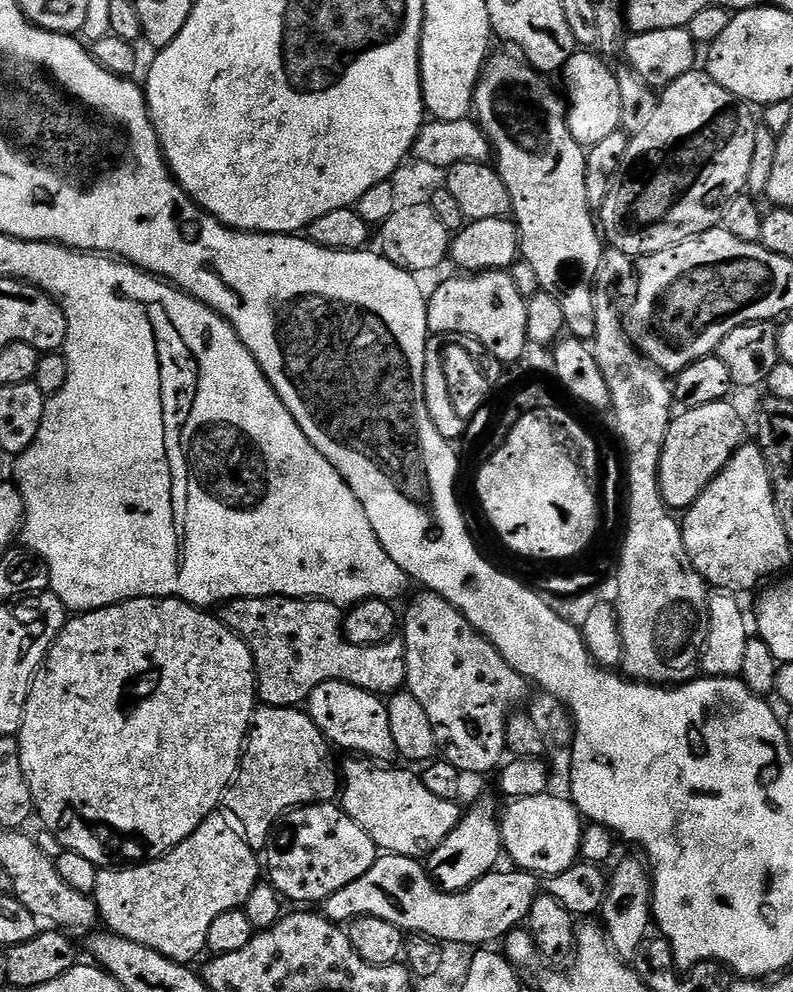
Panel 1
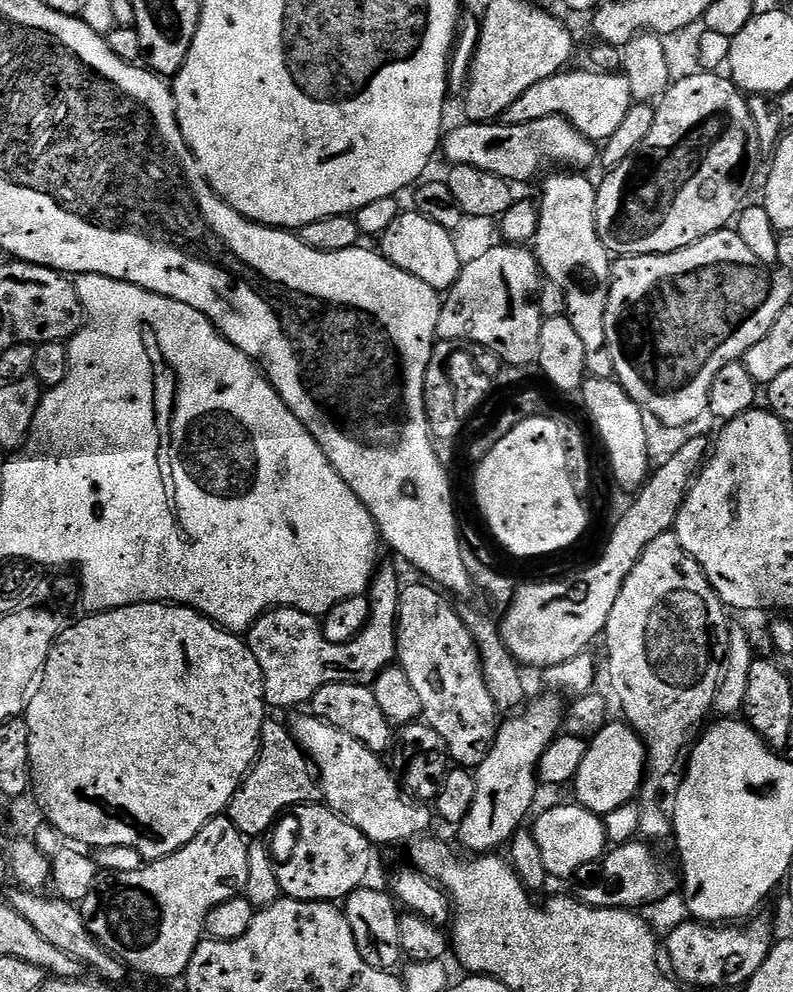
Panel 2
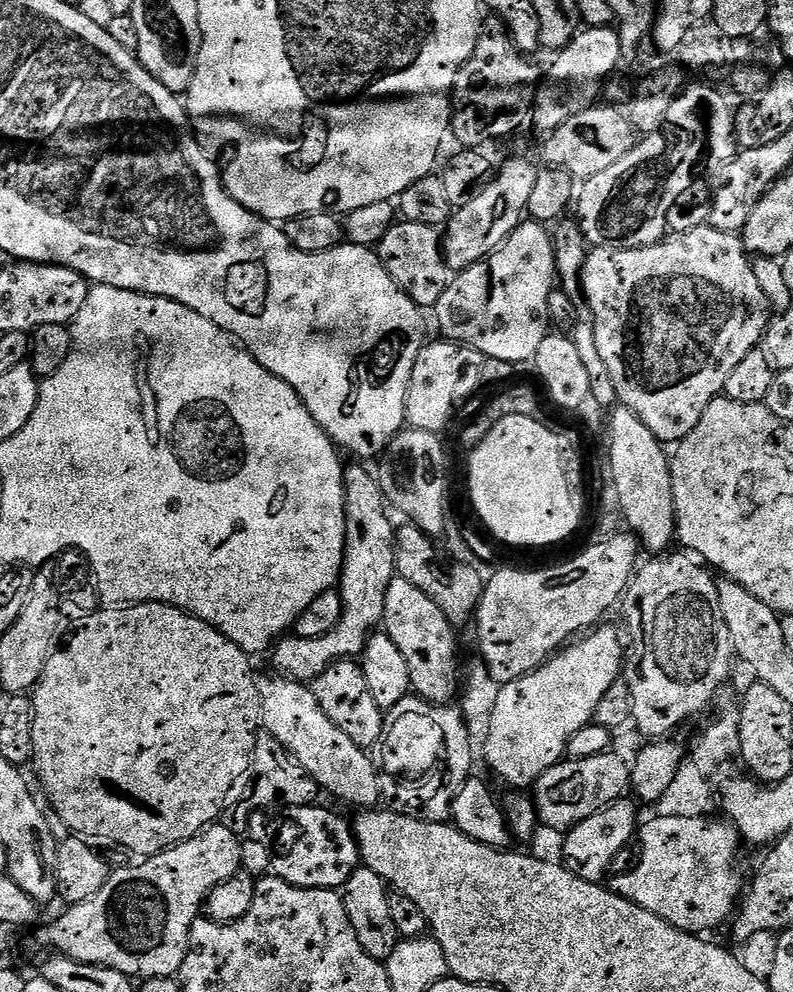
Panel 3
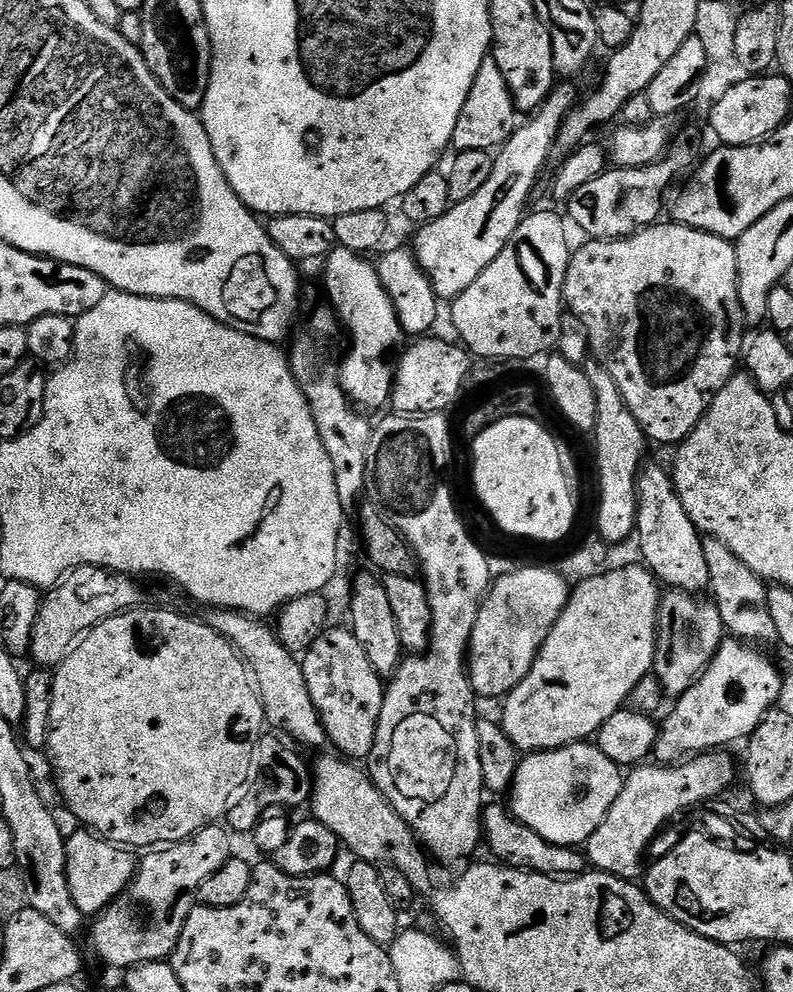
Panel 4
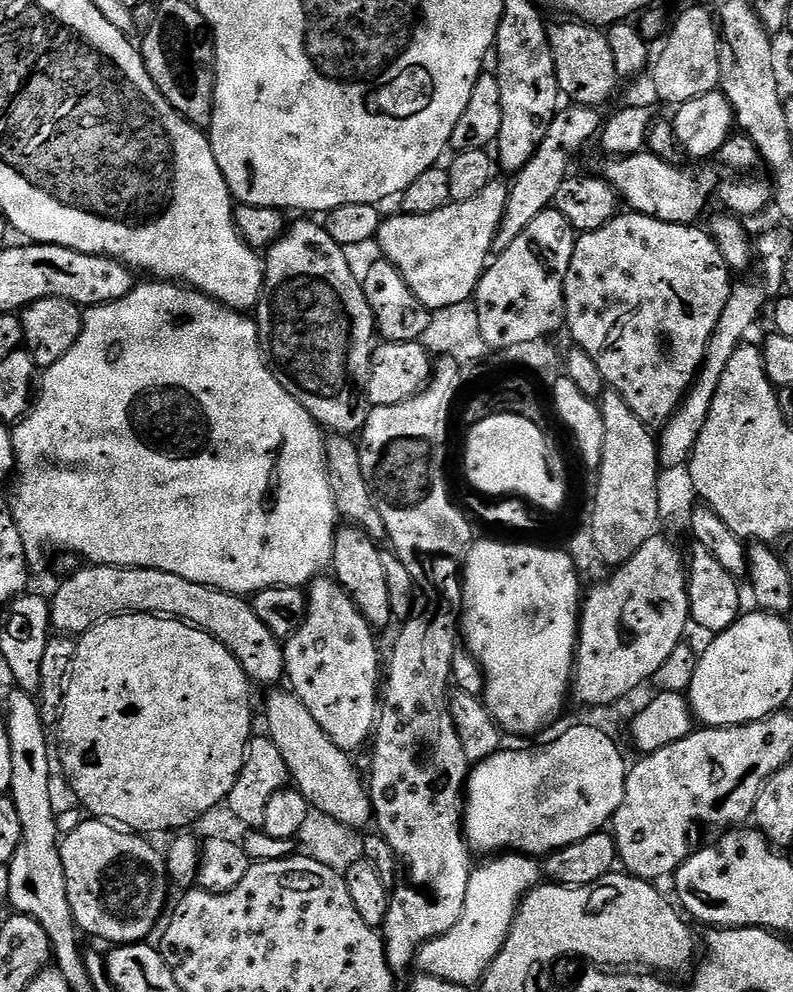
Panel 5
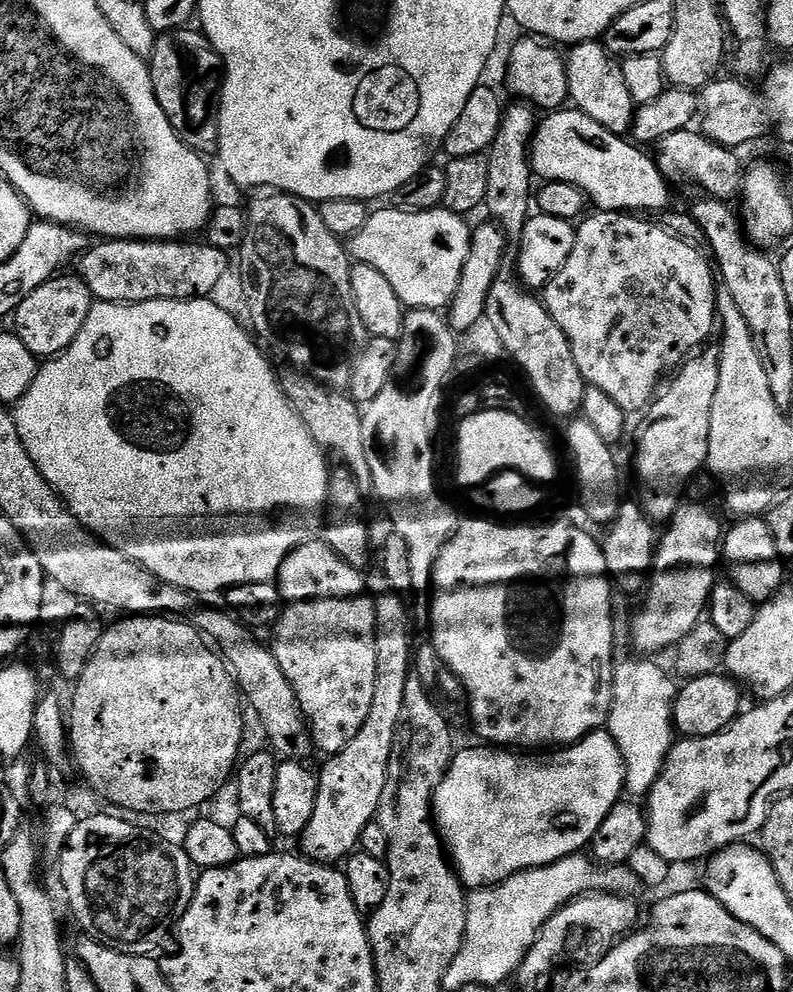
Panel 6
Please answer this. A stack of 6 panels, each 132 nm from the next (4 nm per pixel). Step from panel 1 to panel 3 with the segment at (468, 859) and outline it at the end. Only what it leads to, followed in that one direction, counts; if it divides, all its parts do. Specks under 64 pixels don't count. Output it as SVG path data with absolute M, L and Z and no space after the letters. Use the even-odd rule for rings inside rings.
M597 627L583 638L569 643L563 650L545 660L535 672L511 680L509 684L501 687L498 702L494 705L493 718L490 720L490 736L487 739L485 758L490 772L500 776L502 783L509 784L509 789L531 789L536 779L546 774L546 770L565 759L570 738L574 738L578 730L593 723L595 711L603 695L616 680L621 679L626 644L619 631L616 633L614 629L604 627Z

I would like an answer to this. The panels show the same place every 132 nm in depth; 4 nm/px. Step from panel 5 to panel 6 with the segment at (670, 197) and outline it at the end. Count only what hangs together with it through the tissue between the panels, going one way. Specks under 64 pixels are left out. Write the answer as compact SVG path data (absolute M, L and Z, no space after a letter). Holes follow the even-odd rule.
M552 110L547 113L548 116L539 121L536 125L536 135L532 137L532 146L530 149L530 159L532 162L532 171L541 181L547 182L557 180L558 182L570 182L570 186L578 186L578 190L582 190L585 197L589 201L596 203L595 207L602 212L627 212L629 214L652 214L648 212L656 211L657 214L663 213L669 207L668 204L668 188L669 181L664 179L660 172L659 163L655 159L652 160L647 156L643 147L637 146L631 139L615 136L610 130L606 130L606 126L598 126L598 122L594 122L594 118L590 118L586 114L575 110Z

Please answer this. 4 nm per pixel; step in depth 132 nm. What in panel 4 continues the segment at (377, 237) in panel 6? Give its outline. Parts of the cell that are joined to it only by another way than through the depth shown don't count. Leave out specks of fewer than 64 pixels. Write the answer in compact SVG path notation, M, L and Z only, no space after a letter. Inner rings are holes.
M557 83L547 102L531 113L529 120L532 121L517 127L514 135L499 149L490 179L474 198L453 204L442 218L434 218L434 222L419 225L414 251L441 301L451 302L460 296L462 290L474 283L474 278L502 254L514 230L518 230L526 215L524 207L536 188L536 179L543 174L548 155L554 152L556 135L578 103L578 95L568 84L571 83Z

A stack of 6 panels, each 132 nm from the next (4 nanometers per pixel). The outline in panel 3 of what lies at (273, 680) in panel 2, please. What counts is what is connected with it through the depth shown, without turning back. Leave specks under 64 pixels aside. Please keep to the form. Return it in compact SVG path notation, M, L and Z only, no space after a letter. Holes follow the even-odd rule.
M352 462L344 470L344 509L346 510L346 542L344 564L340 568L338 591L342 598L340 624L322 638L300 638L285 635L271 649L272 664L281 677L301 682L316 680L339 660L351 660L363 653L366 642L381 627L386 610L386 590L396 575L397 525L388 517L390 505L384 489L375 475L367 472L365 465Z

